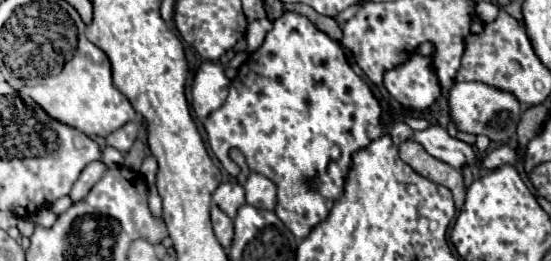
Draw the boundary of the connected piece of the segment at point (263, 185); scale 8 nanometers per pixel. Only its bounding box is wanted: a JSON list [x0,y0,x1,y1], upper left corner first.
[243,171,277,211]

